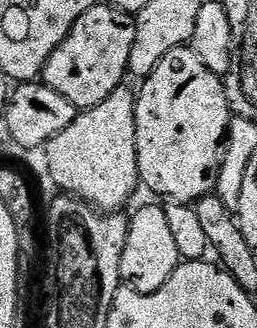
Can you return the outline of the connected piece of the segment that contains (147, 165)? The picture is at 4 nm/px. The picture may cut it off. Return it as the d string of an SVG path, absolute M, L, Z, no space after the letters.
M185 45L166 53L158 61L158 69L150 73L139 84L136 96L137 121L137 169L139 182L156 195L165 195L165 200L195 204L197 199L213 194L220 176L222 148L226 143L228 124L234 116L228 106L221 76L210 73L202 65L202 57L194 53L191 46Z

